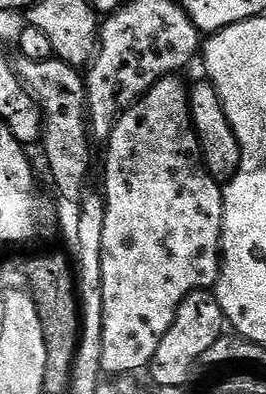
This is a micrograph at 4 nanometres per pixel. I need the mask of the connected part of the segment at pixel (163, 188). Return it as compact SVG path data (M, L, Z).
M174 76L158 81L140 101L130 105L120 115L118 123L115 124L110 137L105 142L107 166L103 169L103 190L101 190L105 207L105 225L101 231L101 295L103 296L101 363L103 372L107 375L138 374L139 369L146 370L150 366L153 355L157 355L157 347L161 339L165 339L165 331L169 331L173 323L179 304L195 289L214 290L215 282L219 280L223 240L223 189L220 182L213 180L211 174L203 166L203 158L199 151L199 137L195 134L195 124L191 122L189 89L179 80L178 76Z

